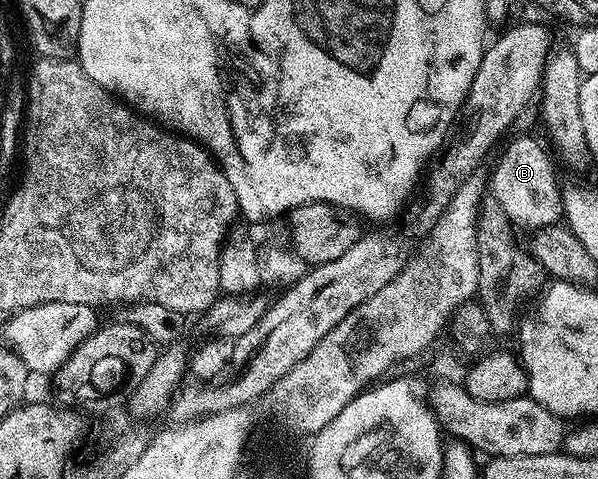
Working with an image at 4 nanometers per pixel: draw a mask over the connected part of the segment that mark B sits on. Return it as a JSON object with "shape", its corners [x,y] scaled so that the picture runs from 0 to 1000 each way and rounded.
{"shape":[[[860,284],[839,303],[841,319],[836,322],[828,353],[818,359],[819,407],[838,422],[838,438],[844,438],[863,478],[913,480],[921,470],[933,470],[941,451],[938,376],[928,370],[921,326],[908,311],[905,294],[893,292],[888,284]]]}

